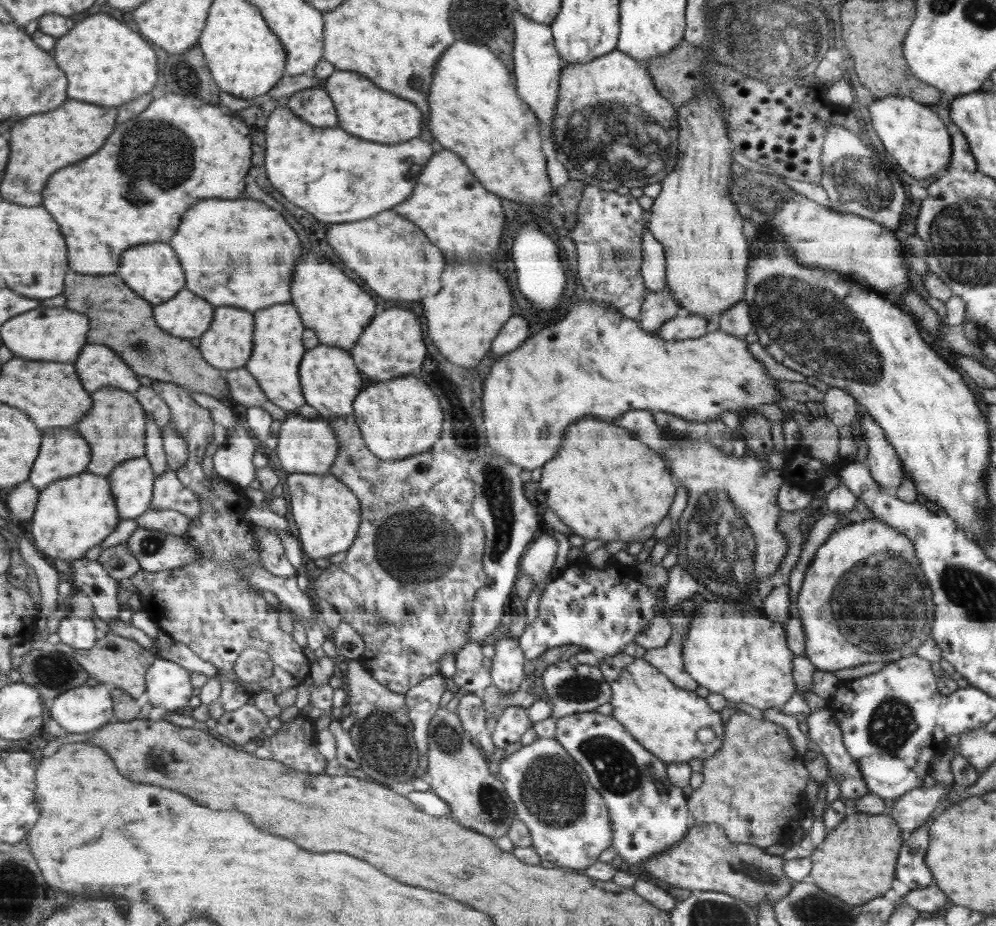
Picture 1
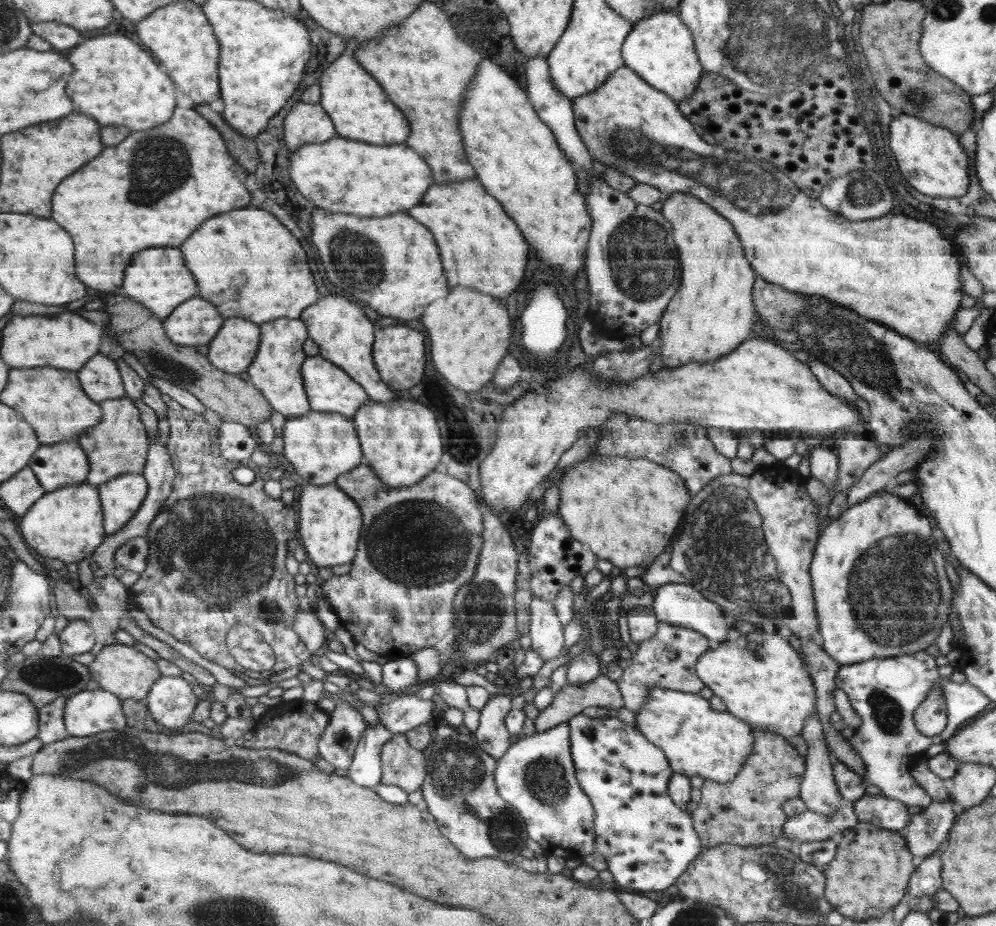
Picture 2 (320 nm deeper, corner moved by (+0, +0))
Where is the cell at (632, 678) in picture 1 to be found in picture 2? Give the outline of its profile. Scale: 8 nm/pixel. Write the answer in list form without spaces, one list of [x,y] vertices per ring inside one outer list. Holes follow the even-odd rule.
[[[655,688],[648,693],[647,704],[636,714],[638,730],[648,742],[662,748],[663,754],[670,760],[671,770],[686,777],[702,776],[705,780],[730,783],[738,777],[755,747],[754,728],[751,725],[728,711],[716,710],[699,693]]]

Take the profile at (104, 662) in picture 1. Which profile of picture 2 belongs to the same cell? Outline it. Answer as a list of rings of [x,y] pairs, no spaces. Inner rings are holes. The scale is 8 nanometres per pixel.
[[[120,643],[104,645],[95,656],[94,661],[88,665],[91,677],[98,682],[100,689],[112,691],[112,694],[120,695],[120,698],[143,701],[151,686],[162,676],[158,662],[133,646]]]

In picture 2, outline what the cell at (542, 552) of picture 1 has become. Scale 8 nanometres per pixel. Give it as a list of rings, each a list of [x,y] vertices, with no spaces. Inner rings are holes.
[[[533,596],[529,610],[531,623],[528,635],[531,640],[531,650],[538,652],[544,661],[558,658],[565,638],[562,636],[563,623],[558,620],[554,606],[539,596]]]

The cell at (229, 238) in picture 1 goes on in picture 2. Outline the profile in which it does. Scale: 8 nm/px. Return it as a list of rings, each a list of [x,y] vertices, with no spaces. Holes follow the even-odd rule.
[[[244,207],[215,215],[196,228],[192,238],[179,249],[184,250],[188,270],[192,270],[196,282],[200,282],[200,296],[208,298],[208,302],[216,302],[214,306],[220,306],[224,318],[236,316],[261,326],[280,317],[299,319],[304,309],[318,301],[314,278],[300,242],[286,230],[286,226],[282,226],[282,222],[261,208]]]

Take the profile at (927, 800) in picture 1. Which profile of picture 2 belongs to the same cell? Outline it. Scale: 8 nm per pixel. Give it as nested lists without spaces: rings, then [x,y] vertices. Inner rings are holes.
[[[864,795],[853,802],[858,823],[866,822],[884,830],[900,831],[911,823],[908,806],[886,795]]]

